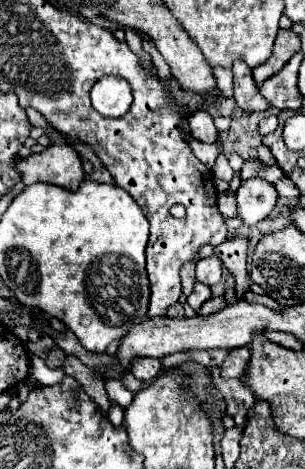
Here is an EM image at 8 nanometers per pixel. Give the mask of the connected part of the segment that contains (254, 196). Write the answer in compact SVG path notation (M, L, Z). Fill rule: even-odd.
M250 178L242 182L242 186L236 192L236 198L238 218L242 218L246 226L254 226L270 216L270 212L276 206L278 192L270 182L262 178Z

